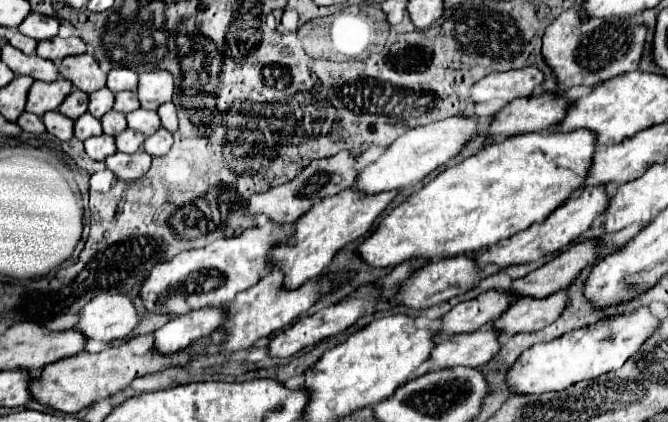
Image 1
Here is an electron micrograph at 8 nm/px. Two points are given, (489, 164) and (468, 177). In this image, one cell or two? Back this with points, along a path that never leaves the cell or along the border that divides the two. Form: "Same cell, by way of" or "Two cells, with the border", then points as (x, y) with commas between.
Same cell, by way of (478, 174)

